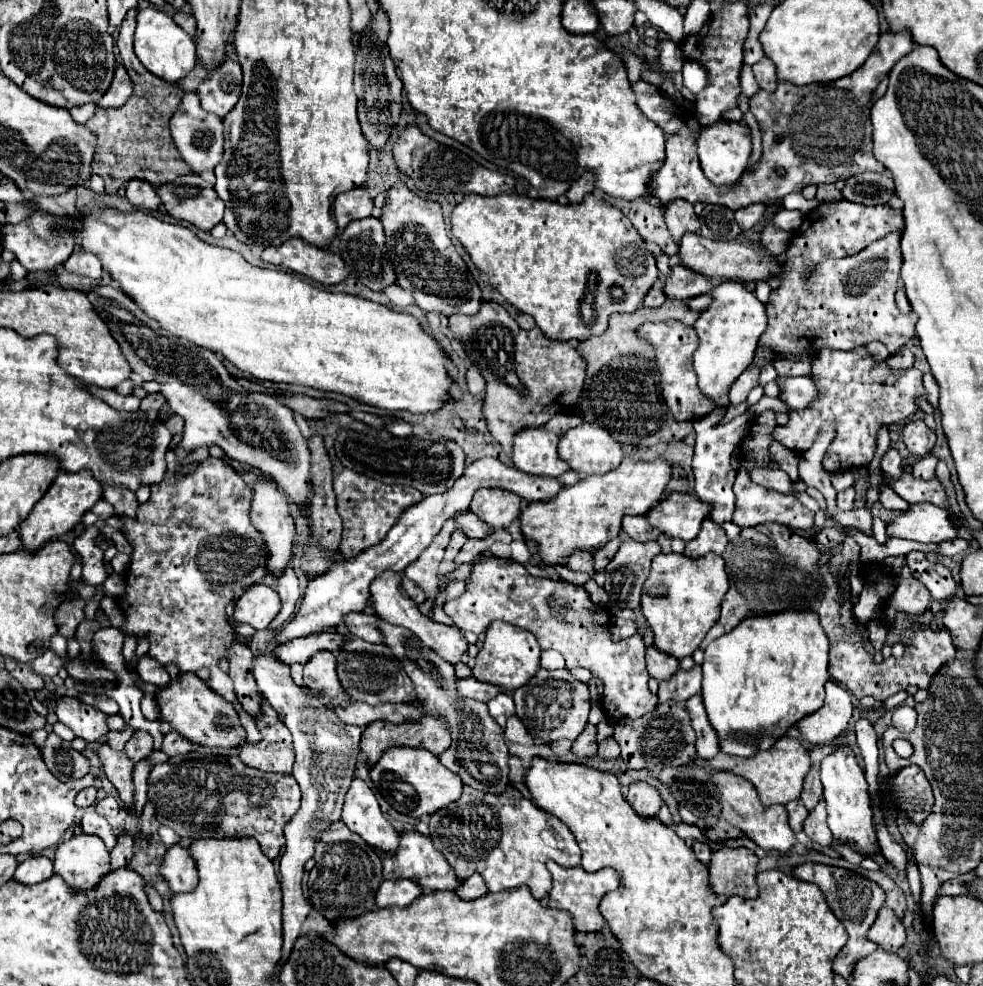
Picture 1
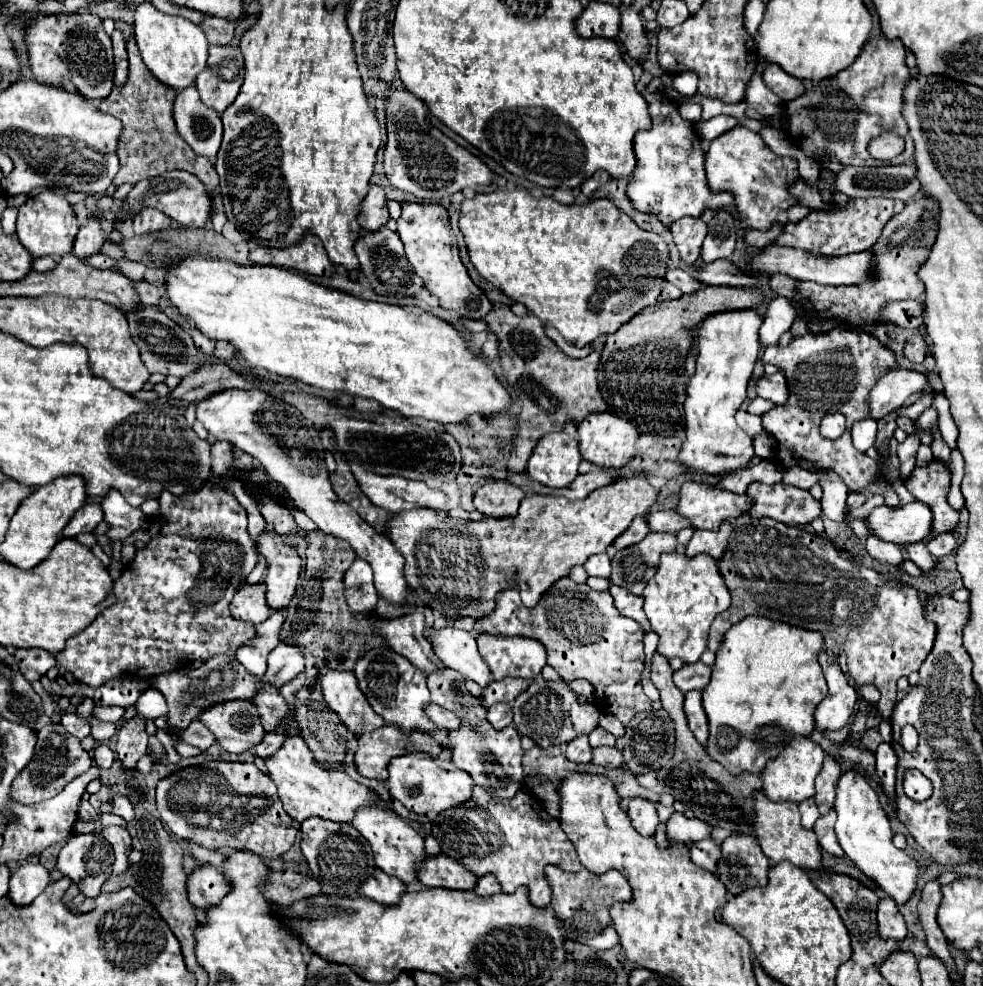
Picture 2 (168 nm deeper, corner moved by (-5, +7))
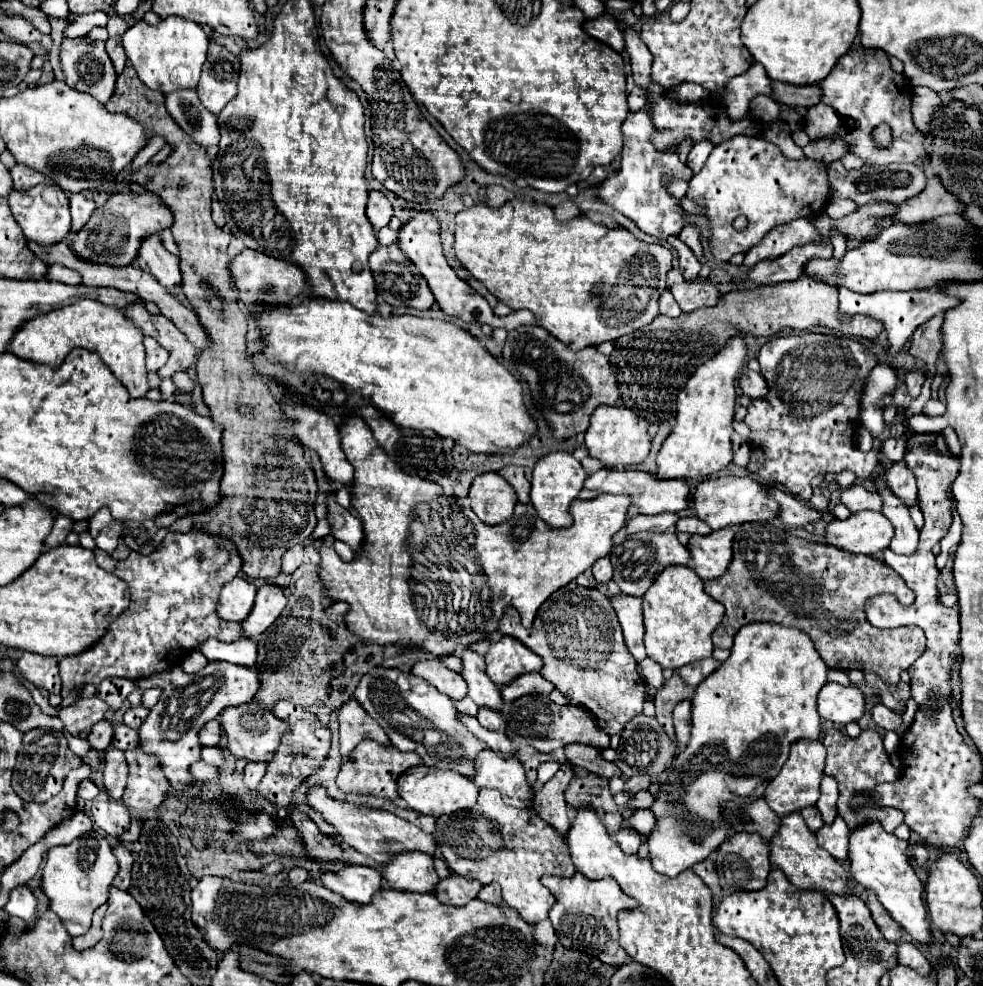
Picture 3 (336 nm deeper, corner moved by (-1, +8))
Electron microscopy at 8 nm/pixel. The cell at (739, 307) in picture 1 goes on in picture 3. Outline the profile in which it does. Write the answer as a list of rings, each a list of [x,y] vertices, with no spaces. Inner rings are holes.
[[[741,335],[731,339],[713,359],[697,367],[677,397],[677,423],[657,455],[657,479],[707,479],[723,471],[731,459],[731,421],[735,415],[735,381],[745,365],[747,345]]]

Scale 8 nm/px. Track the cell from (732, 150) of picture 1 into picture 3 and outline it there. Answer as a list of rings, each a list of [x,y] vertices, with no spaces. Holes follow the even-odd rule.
[[[735,135],[723,143],[719,143],[705,167],[691,177],[687,197],[703,209],[703,217],[709,223],[709,251],[717,261],[729,261],[735,253],[745,253],[755,243],[759,243],[765,233],[777,225],[785,225],[797,217],[815,219],[819,217],[829,203],[829,183],[827,171],[823,171],[827,163],[819,163],[815,159],[787,159],[777,145],[759,139]],[[745,215],[747,227],[737,231],[733,221]]]

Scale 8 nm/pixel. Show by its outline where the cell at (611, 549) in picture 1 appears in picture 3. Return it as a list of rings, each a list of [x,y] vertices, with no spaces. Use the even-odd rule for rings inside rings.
[[[659,513],[659,515],[637,515],[635,519],[631,519],[627,523],[627,533],[639,533],[639,531],[655,531],[655,533],[663,533],[675,527],[675,523],[679,521],[677,513]]]

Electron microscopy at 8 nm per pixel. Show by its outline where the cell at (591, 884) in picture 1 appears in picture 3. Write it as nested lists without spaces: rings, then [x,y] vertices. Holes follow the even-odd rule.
[[[575,873],[573,877],[543,877],[541,883],[555,895],[555,905],[549,911],[549,919],[553,923],[553,929],[559,937],[559,943],[567,949],[583,951],[591,957],[597,957],[603,965],[625,965],[629,961],[629,955],[619,945],[619,925],[617,925],[617,913],[625,909],[635,909],[637,901],[627,897],[615,879],[605,877],[601,881],[591,881],[581,873]]]

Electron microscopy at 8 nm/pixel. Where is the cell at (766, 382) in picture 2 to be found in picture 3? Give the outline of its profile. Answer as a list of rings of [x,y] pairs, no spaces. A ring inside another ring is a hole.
[[[743,369],[743,373],[737,379],[737,385],[741,387],[743,395],[747,395],[749,399],[761,399],[767,393],[767,383],[765,379],[749,369]]]

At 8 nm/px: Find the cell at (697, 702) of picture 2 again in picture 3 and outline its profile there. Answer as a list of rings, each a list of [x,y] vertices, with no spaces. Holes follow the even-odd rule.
[[[681,701],[673,709],[673,725],[675,725],[675,737],[679,747],[683,747],[691,737],[691,703]]]

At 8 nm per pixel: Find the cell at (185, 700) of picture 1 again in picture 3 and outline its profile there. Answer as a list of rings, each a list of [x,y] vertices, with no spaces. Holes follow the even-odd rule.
[[[255,701],[243,703],[239,707],[225,709],[221,719],[223,719],[223,729],[227,733],[229,751],[235,757],[247,759],[247,761],[265,761],[265,763],[269,763],[271,757],[275,755],[279,743],[281,743],[281,737],[287,733],[287,723],[277,719],[269,709],[261,707]]]

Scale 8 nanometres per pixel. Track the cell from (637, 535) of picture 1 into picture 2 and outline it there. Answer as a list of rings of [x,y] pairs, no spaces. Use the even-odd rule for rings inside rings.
[[[665,510],[665,512],[649,512],[647,514],[647,524],[651,530],[655,532],[669,532],[669,534],[677,534],[683,528],[689,528],[689,520],[685,520],[683,516],[679,516],[673,510]]]

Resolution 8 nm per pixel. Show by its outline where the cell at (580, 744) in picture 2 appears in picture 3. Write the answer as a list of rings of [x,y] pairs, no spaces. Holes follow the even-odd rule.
[[[563,763],[561,769],[553,775],[553,779],[549,779],[543,789],[539,793],[535,793],[535,801],[533,801],[533,809],[535,813],[551,823],[551,827],[555,827],[559,831],[559,835],[563,835],[563,839],[567,839],[567,827],[571,827],[571,819],[567,813],[567,803],[565,803],[565,789],[567,783],[573,777],[571,771],[571,763]]]

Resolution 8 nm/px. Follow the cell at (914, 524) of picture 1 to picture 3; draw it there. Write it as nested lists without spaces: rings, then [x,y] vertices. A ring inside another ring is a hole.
[[[861,511],[849,519],[833,519],[825,525],[825,545],[839,547],[851,555],[875,555],[887,549],[893,537],[893,527],[883,513]]]

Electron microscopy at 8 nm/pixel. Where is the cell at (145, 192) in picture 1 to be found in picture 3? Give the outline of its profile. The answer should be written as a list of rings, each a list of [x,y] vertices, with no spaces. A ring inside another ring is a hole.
[[[157,235],[147,237],[141,243],[139,255],[135,259],[135,265],[147,273],[151,273],[171,295],[175,293],[175,287],[181,283],[181,271],[179,271],[179,259],[177,255],[169,253]]]

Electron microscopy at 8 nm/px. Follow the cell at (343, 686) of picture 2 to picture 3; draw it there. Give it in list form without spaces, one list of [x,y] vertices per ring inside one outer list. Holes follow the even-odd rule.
[[[355,699],[347,701],[337,713],[339,713],[339,721],[341,721],[339,737],[341,737],[343,759],[349,759],[351,751],[363,739],[373,739],[373,741],[381,743],[383,747],[391,747],[391,741],[385,735],[385,731],[379,727],[379,723],[375,723],[375,719],[371,719],[367,715],[367,711],[363,711],[363,707]]]

